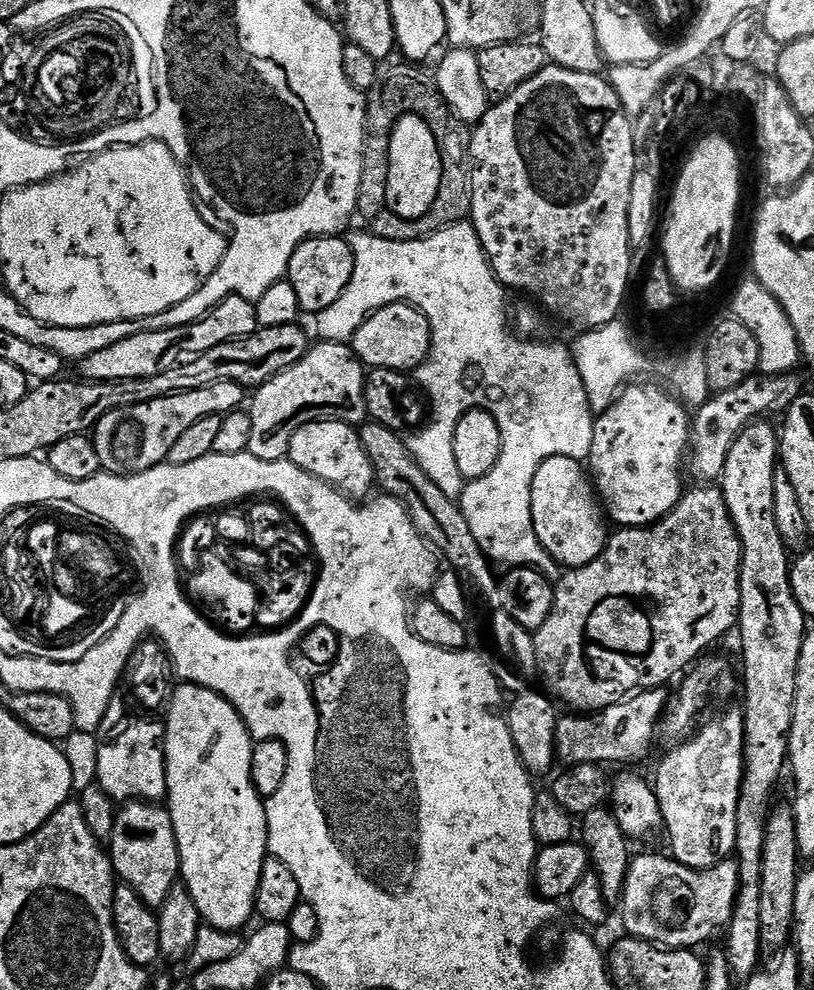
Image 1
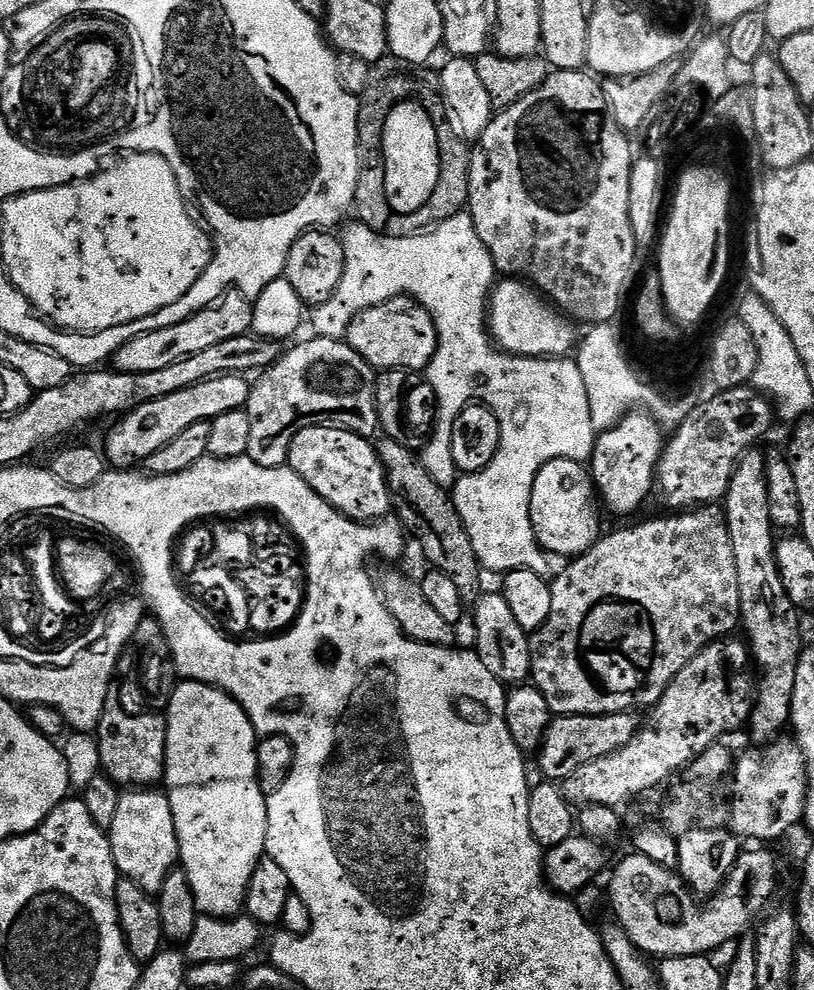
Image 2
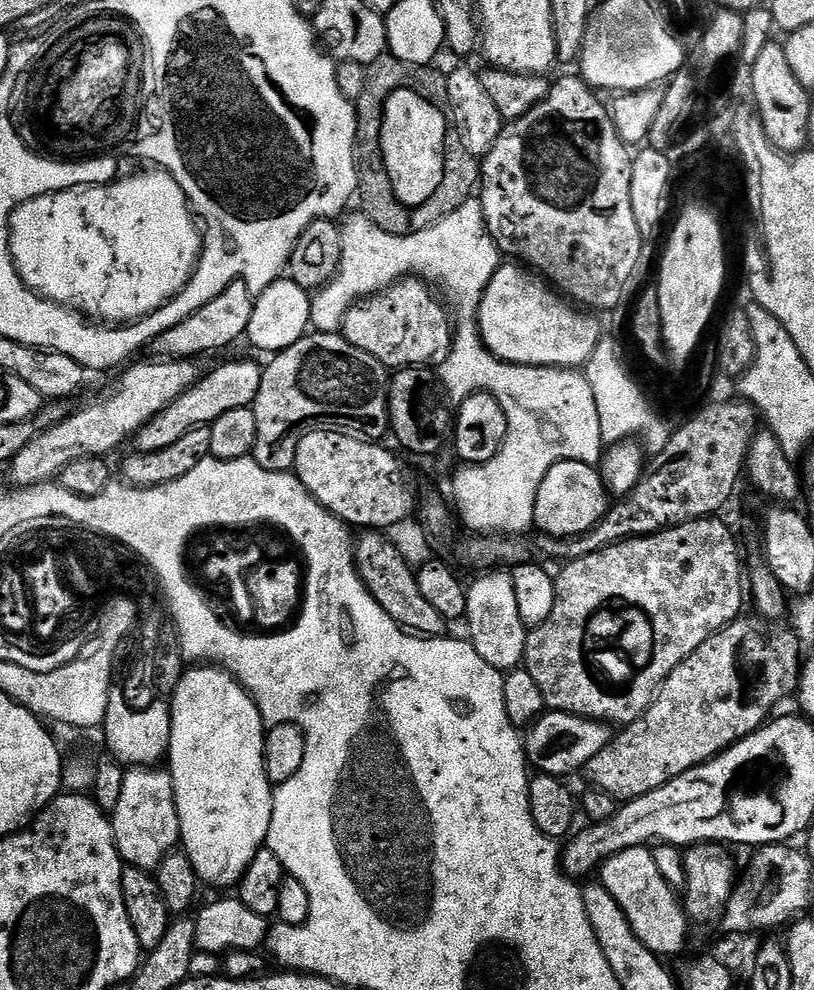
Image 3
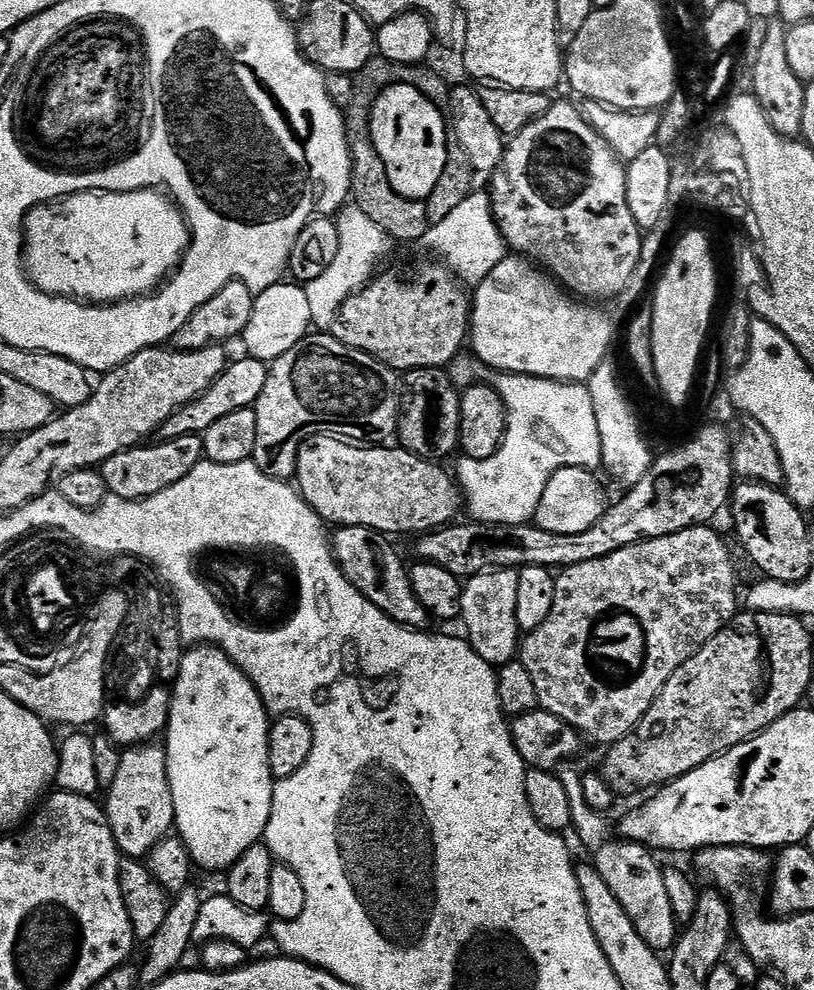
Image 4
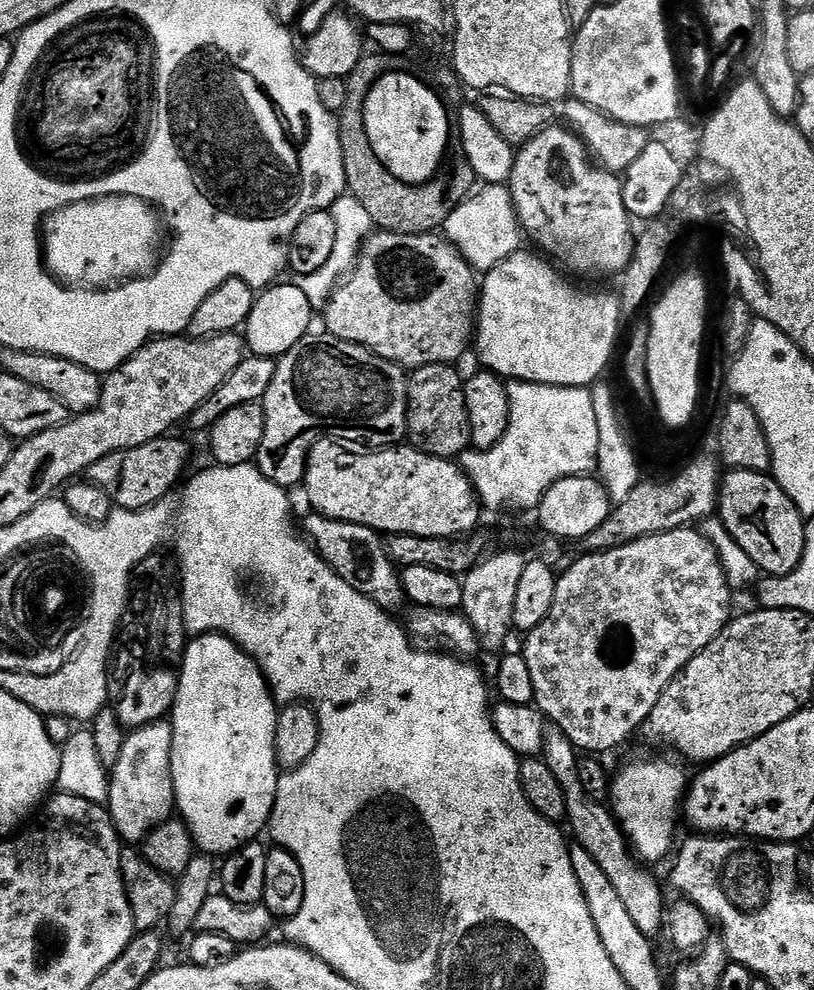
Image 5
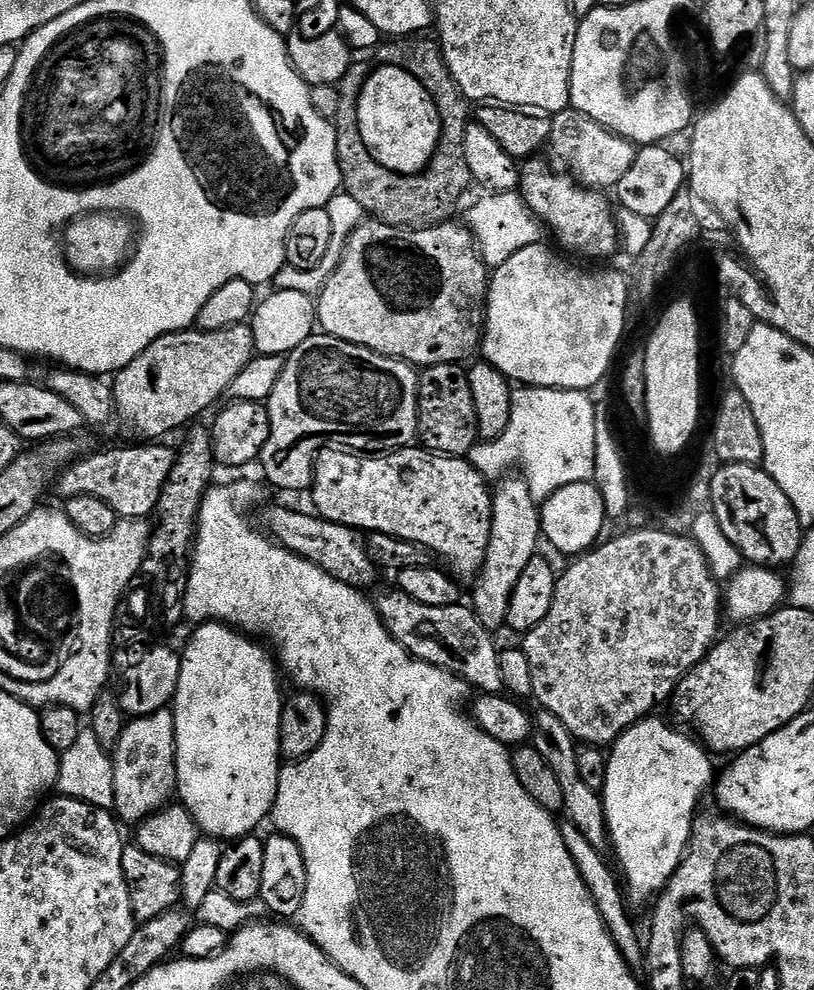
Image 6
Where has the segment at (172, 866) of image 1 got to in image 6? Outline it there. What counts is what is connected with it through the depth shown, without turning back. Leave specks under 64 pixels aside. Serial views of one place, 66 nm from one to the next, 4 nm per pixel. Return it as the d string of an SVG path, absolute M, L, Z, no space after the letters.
M163 708L149 716L129 719L122 738L111 753L114 770L114 812L125 825L139 826L143 820L167 808L177 795L176 714Z

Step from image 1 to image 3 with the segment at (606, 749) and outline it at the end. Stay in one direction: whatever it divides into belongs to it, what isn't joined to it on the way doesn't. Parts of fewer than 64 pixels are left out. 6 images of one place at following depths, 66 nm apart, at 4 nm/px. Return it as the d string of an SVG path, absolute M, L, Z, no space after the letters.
M545 711L523 733L524 752L528 763L537 773L546 776L568 778L571 772L587 769L590 758L598 754L614 735L607 723L599 720L587 720L584 716L575 716L569 712Z

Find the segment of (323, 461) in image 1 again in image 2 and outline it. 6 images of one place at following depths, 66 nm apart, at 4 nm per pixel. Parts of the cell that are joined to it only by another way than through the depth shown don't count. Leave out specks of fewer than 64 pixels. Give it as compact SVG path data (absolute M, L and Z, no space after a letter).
M306 426L306 430L298 430L298 434L294 434L294 442L290 442L287 467L292 468L294 474L298 474L298 478L305 480L321 498L334 505L350 520L375 522L385 519L391 513L388 511L392 508L394 497L388 488L387 474L379 460L376 445L369 437L359 436L345 428Z

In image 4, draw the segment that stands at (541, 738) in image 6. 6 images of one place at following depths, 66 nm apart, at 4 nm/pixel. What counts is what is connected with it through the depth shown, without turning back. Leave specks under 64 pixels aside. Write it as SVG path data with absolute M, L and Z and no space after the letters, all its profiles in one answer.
M564 766L559 769L558 775L562 786L566 786L566 794L570 797L570 818L572 819L571 831L585 844L596 848L594 863L598 874L610 886L611 892L618 897L618 902L634 922L638 934L642 934L642 942L650 946L654 951L664 954L675 945L678 939L678 921L674 910L670 906L670 898L666 895L666 882L664 881L664 868L655 860L653 853L642 844L634 844L631 840L615 838L609 844L608 819L603 812L596 812L586 803L586 797L582 794L582 775L579 771Z

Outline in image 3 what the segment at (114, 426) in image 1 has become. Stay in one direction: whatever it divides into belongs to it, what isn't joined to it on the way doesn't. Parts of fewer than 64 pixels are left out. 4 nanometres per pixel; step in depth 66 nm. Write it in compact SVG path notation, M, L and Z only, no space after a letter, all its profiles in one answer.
M244 360L241 364L220 364L207 376L208 373L197 380L190 390L183 392L173 404L166 406L166 410L137 428L134 437L135 451L166 450L166 446L174 446L178 438L190 434L190 430L210 426L230 410L251 408L258 398L258 386L262 386L261 365L256 365L252 360Z

